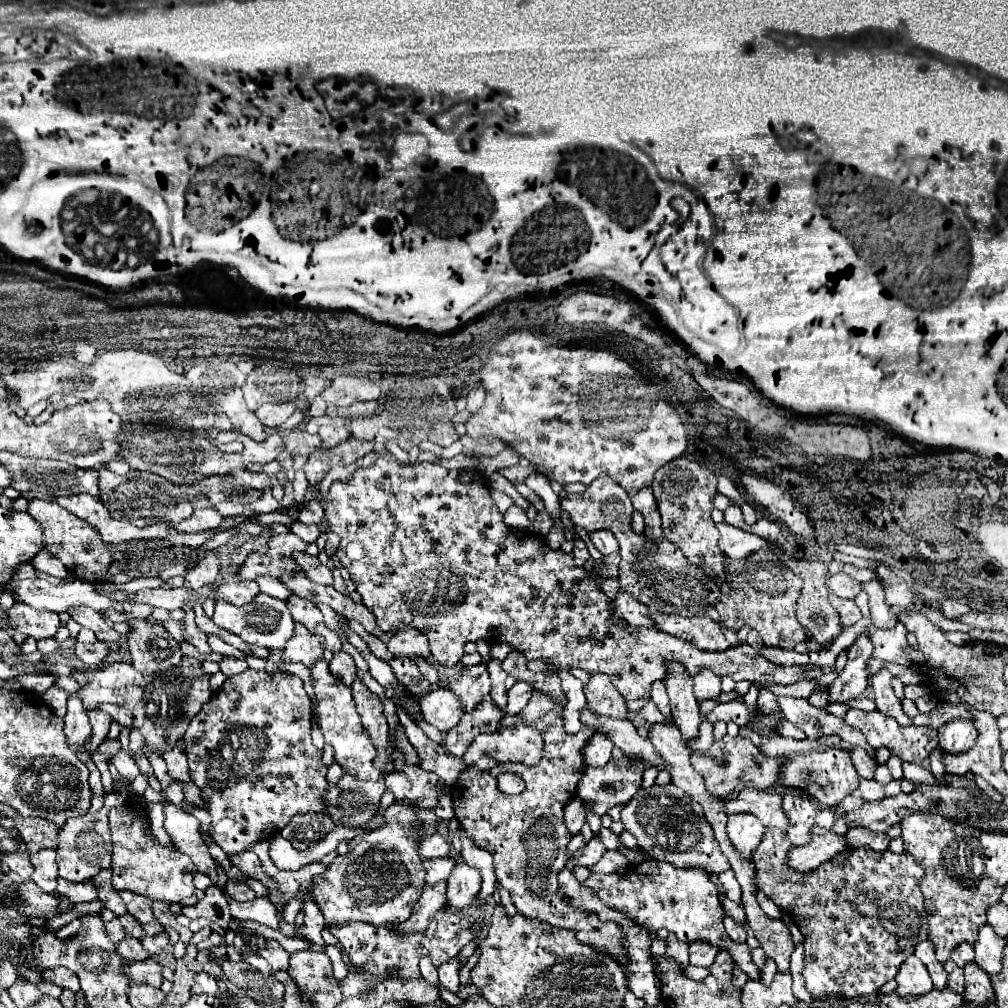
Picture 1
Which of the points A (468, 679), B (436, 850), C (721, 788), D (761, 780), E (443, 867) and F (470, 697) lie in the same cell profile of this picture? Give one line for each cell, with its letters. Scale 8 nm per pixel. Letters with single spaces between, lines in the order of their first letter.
A F
B
C D
E

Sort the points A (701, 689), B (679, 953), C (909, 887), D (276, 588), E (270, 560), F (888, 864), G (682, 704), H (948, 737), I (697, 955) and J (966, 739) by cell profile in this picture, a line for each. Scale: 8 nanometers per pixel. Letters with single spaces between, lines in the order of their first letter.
A
B
C F
D
E
G
H J
I

